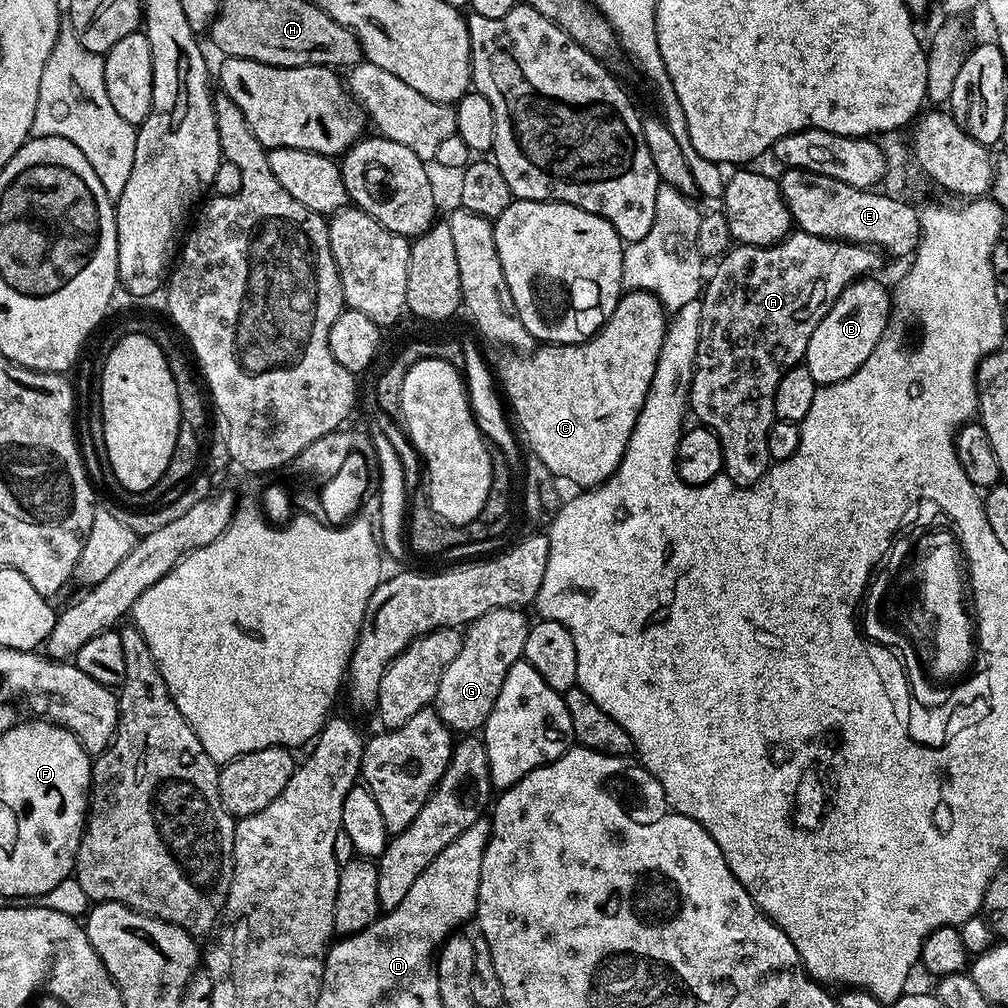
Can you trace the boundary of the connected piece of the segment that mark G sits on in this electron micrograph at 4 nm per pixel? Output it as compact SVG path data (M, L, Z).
M519 607L495 608L463 629L462 650L458 650L454 662L442 670L434 701L437 714L453 733L472 734L483 729L490 710L496 708L498 690L502 690L506 674L524 654L530 620L520 612L523 611Z

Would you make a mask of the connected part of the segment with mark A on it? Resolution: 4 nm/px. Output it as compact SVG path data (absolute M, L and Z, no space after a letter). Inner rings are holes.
M799 230L789 232L784 239L770 246L741 244L729 247L719 257L718 271L703 285L699 298L702 322L696 365L692 368L692 384L688 388L688 402L691 415L693 412L700 419L697 421L709 428L718 442L722 442L723 475L740 488L749 488L769 475L773 461L766 438L770 434L770 426L777 420L774 394L778 390L780 377L803 361L810 336L844 288L860 277L875 273L875 268L880 264L879 258L877 249L869 245L827 240Z

